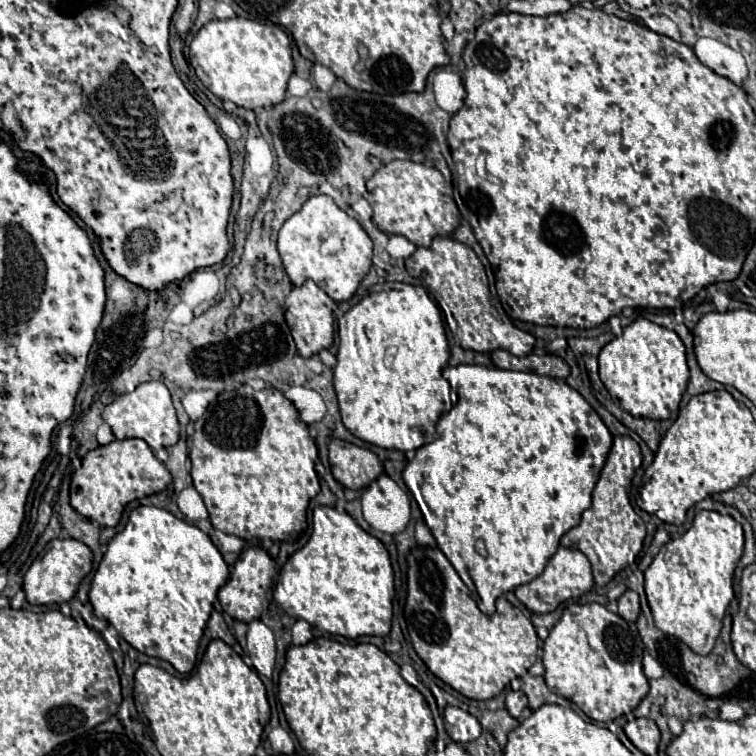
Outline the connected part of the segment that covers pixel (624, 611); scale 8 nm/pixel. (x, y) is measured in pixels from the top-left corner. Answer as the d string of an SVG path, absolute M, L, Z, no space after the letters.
M626 589L618 599L618 615L622 615L626 621L636 621L640 615L640 601L638 593Z

